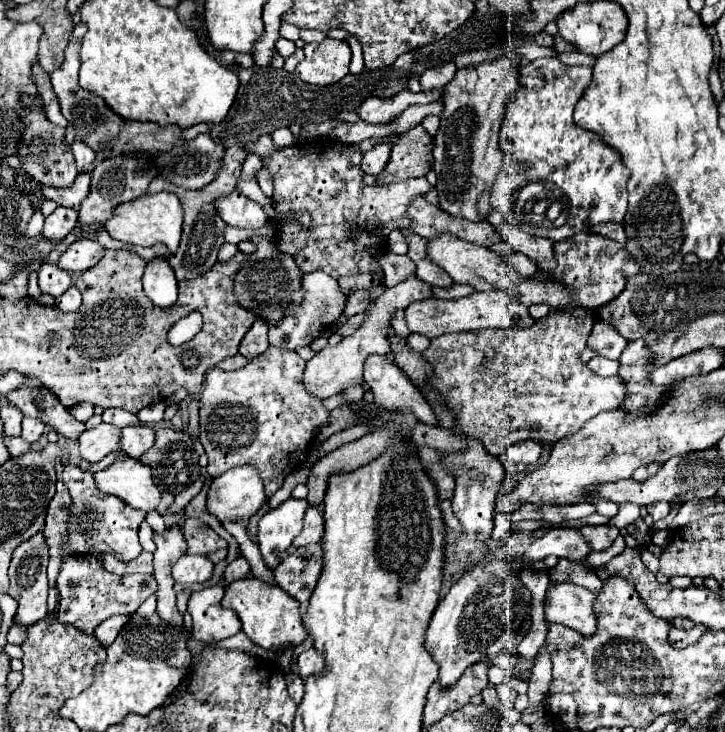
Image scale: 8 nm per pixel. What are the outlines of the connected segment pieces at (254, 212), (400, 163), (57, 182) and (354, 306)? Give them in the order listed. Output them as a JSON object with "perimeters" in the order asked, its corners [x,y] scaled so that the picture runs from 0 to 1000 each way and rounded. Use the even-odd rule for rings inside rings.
{"perimeters":[[[[320,261],[317,266],[298,272],[295,283],[306,302],[320,310],[334,310],[334,313],[359,313],[367,305],[367,291],[361,283],[350,275],[345,275],[339,266],[331,261]]],[[[582,171],[563,176],[541,201],[538,220],[521,242],[521,253],[554,247],[560,242],[585,242],[596,231],[599,187]]],[[[30,130],[28,146],[30,146],[30,152],[28,152],[30,168],[36,168],[36,179],[30,182],[30,195],[25,195],[28,225],[44,245],[50,245],[58,253],[97,255],[97,250],[102,250],[102,245],[108,239],[108,231],[102,223],[102,212],[88,193],[91,176],[69,168],[63,160],[63,152],[61,152],[61,141],[55,141],[52,135],[47,135],[41,130]]],[[[502,395],[502,398],[483,400],[483,403],[480,403],[480,411],[477,411],[477,419],[474,419],[474,428],[469,430],[469,436],[463,436],[463,439],[461,439],[461,447],[474,444],[474,441],[477,441],[477,436],[480,436],[480,433],[486,433],[488,428],[499,428],[499,425],[505,422],[505,417],[510,414],[505,406],[508,406],[508,398],[505,398],[505,395]]]]}

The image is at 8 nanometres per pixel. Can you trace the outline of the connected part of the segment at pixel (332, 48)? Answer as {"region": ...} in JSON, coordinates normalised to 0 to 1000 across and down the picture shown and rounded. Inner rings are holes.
{"region":[[[450,53],[444,59],[425,59],[422,78],[408,92],[408,105],[428,116],[458,116],[480,102],[483,64],[474,56]]]}

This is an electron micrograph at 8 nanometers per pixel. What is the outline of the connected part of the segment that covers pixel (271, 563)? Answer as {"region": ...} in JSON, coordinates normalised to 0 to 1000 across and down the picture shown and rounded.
{"region":[[[394,682],[381,695],[372,695],[356,717],[359,755],[372,777],[386,769],[386,758],[403,745],[406,734],[417,728],[417,709],[425,695],[422,682]]]}

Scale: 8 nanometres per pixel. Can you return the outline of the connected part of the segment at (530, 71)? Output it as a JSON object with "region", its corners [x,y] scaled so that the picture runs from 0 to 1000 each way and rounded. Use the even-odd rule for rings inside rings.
{"region":[[[739,81],[720,92],[717,119],[703,130],[701,152],[690,176],[690,201],[698,217],[676,269],[679,283],[717,316],[775,329],[797,316],[814,313],[817,307],[839,302],[858,305],[861,299],[866,280],[866,231],[861,228],[858,214],[852,214],[852,206],[844,201],[836,201],[825,184],[794,173],[789,165],[792,143],[803,133],[803,124],[814,116],[814,108],[814,92],[786,92],[770,81]],[[742,277],[753,277],[753,283],[742,286]]]}

